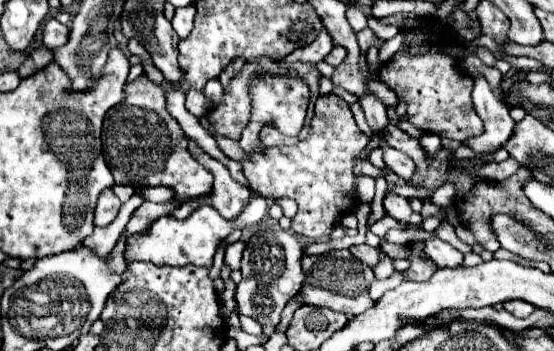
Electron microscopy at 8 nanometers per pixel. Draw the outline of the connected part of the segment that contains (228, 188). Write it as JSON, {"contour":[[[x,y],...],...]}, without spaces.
{"contour":[[[189,141],[189,151],[191,155],[207,169],[213,173],[214,182],[213,190],[209,195],[195,199],[191,203],[185,203],[183,207],[179,207],[179,211],[173,211],[169,217],[173,219],[187,219],[197,207],[201,205],[211,205],[221,213],[222,217],[227,217],[227,219],[235,219],[249,203],[249,197],[253,197],[251,189],[241,185],[239,181],[235,181],[229,173],[229,169],[211,159],[207,153],[203,153],[193,141]]]}

